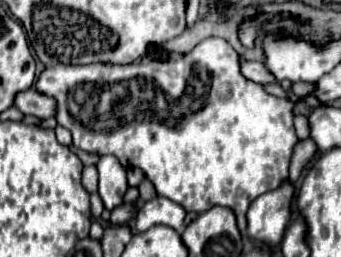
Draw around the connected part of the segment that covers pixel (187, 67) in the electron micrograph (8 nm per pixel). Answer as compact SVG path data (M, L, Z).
M212 37L212 39L204 39L202 43L198 43L190 53L182 55L178 61L150 61L150 59L140 59L138 63L130 65L130 77L136 77L136 75L142 75L146 79L146 97L142 99L142 93L140 93L140 99L138 95L132 95L130 91L126 91L130 95L130 101L122 101L120 99L120 93L116 91L118 87L118 81L120 77L116 79L116 75L112 73L112 69L108 65L102 65L102 63L94 63L94 65L62 65L58 63L58 67L46 67L36 83L34 83L34 89L36 91L42 91L42 95L50 95L54 101L56 101L56 121L58 125L66 127L70 133L72 133L72 145L86 151L86 153L96 153L96 155L116 155L118 161L122 163L124 169L128 167L138 167L142 169L142 173L146 175L148 181L152 181L152 185L156 187L156 193L162 195L162 197L168 197L172 199L174 203L180 203L186 211L194 211L194 213L204 213L208 211L210 207L216 207L216 205L222 205L222 207L230 207L238 219L238 229L240 233L244 235L246 233L246 211L250 207L250 203L258 197L258 195L264 195L266 191L274 191L278 189L286 179L288 179L288 167L290 167L290 155L294 153L294 147L298 143L298 137L294 133L294 127L292 127L292 119L294 119L294 101L290 99L280 99L280 97L274 97L274 95L268 95L260 83L254 83L254 81L248 81L242 73L240 73L240 63L238 63L238 53L232 49L232 45L224 39L218 39L218 37Z

